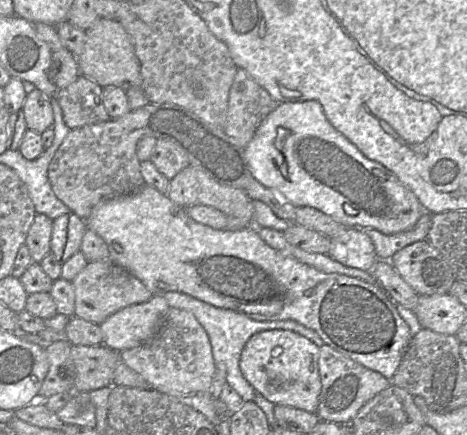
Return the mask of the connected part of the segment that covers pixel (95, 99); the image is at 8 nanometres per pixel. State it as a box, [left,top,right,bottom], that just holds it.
[52,75,111,130]

